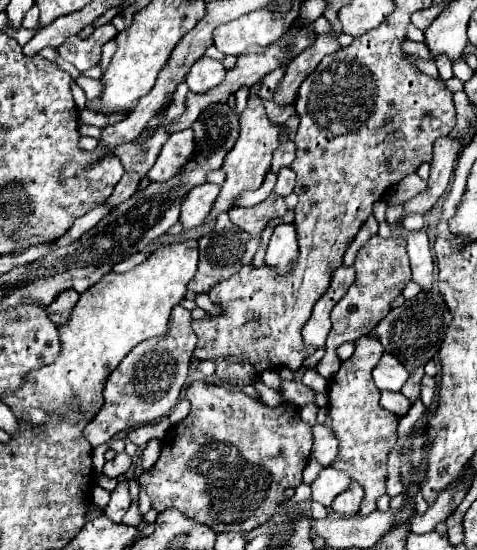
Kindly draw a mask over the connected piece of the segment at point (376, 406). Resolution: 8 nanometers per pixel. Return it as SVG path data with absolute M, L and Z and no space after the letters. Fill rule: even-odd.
M363 336L355 342L355 352L349 360L345 360L339 368L339 372L329 380L327 398L329 398L329 418L333 434L341 440L339 456L331 466L351 472L353 480L357 480L363 490L365 498L361 504L359 514L367 516L373 510L377 510L377 498L381 498L385 492L385 480L387 480L387 458L391 448L397 444L397 418L381 408L379 396L381 392L375 388L371 370L379 362L383 352L383 346L379 340L371 336Z

